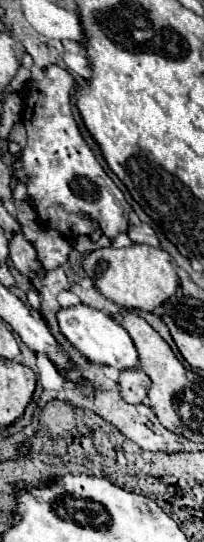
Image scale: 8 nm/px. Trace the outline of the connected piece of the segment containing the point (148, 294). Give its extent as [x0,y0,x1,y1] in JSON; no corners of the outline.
[84,244,180,310]

